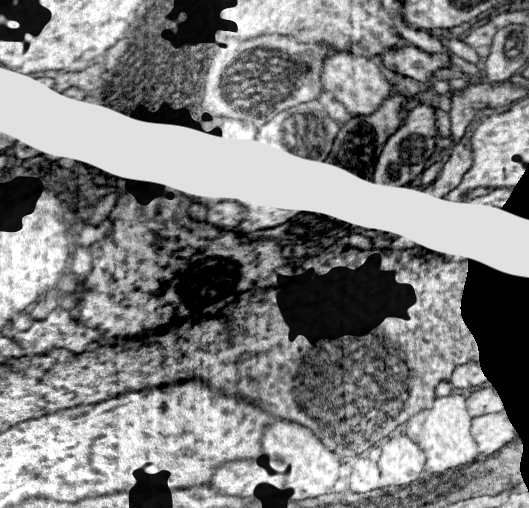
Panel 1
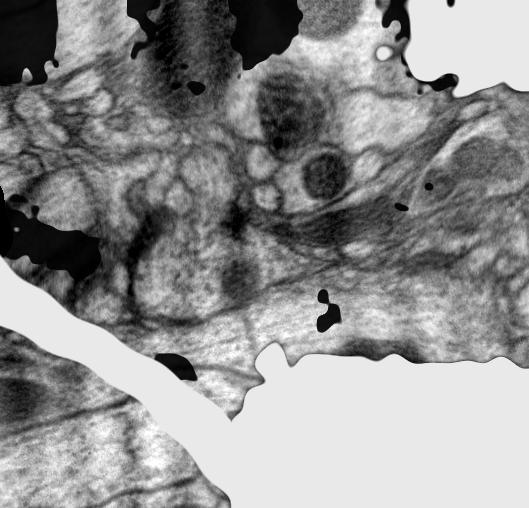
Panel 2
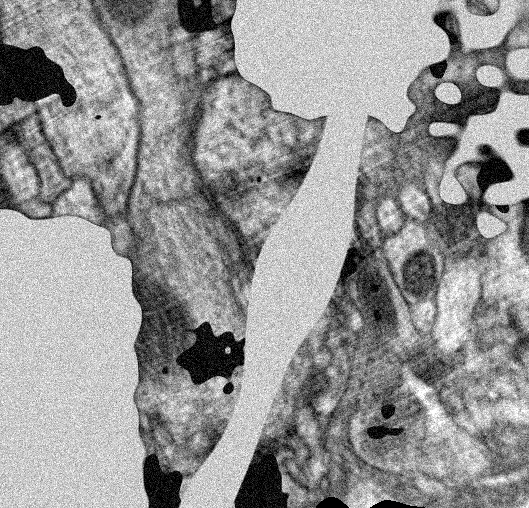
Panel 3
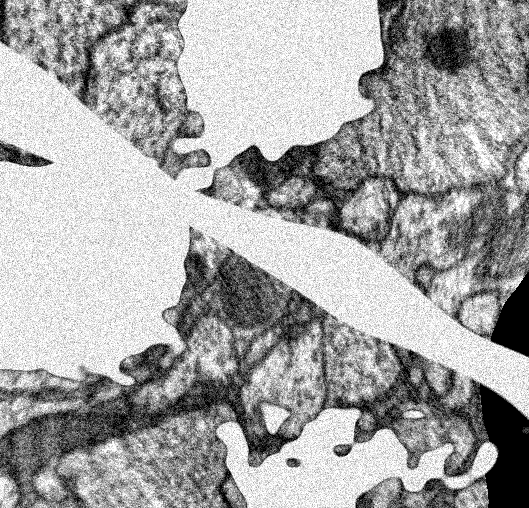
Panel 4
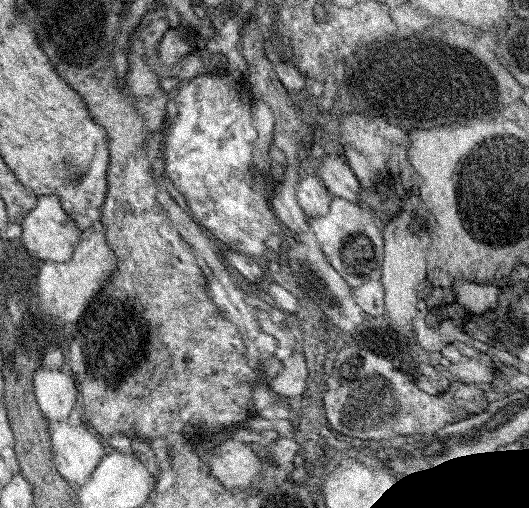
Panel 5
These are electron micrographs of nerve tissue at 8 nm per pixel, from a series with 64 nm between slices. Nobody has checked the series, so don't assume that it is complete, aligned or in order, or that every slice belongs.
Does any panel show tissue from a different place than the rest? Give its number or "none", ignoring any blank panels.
4

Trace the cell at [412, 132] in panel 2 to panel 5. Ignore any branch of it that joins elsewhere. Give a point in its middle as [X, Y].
[407, 241]

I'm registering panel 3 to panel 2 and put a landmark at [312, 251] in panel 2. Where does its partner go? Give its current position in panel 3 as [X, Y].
[351, 285]

